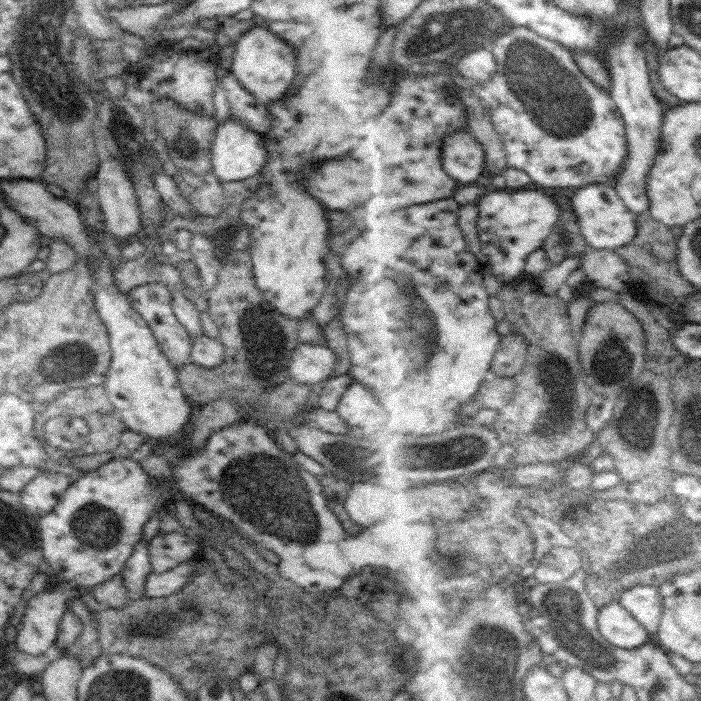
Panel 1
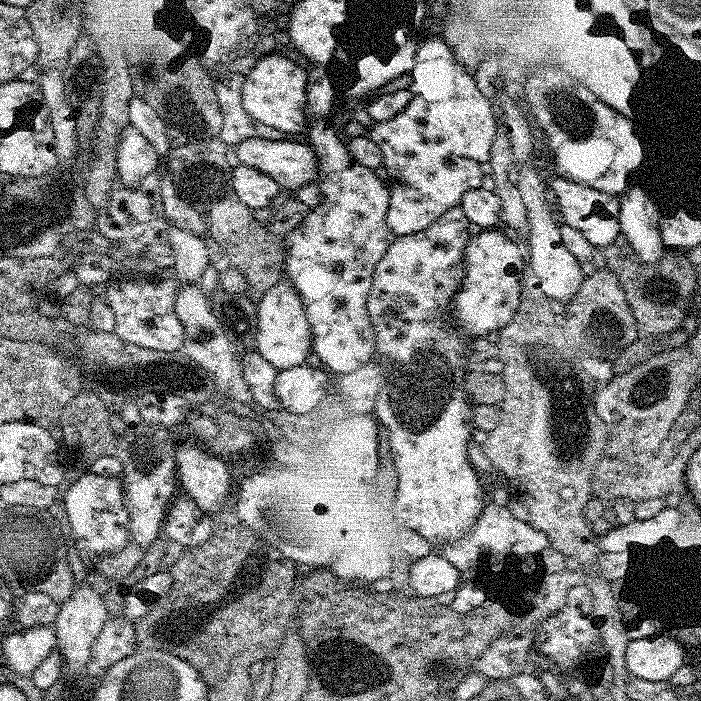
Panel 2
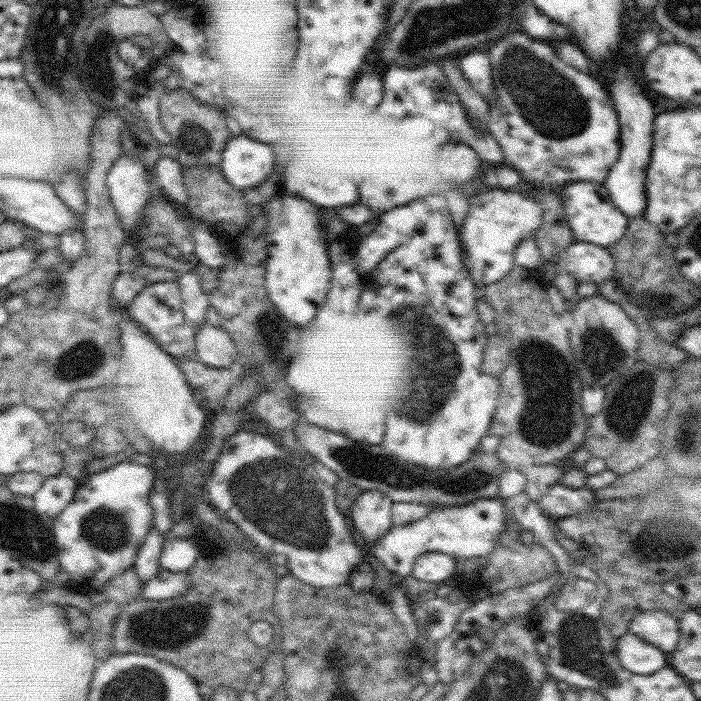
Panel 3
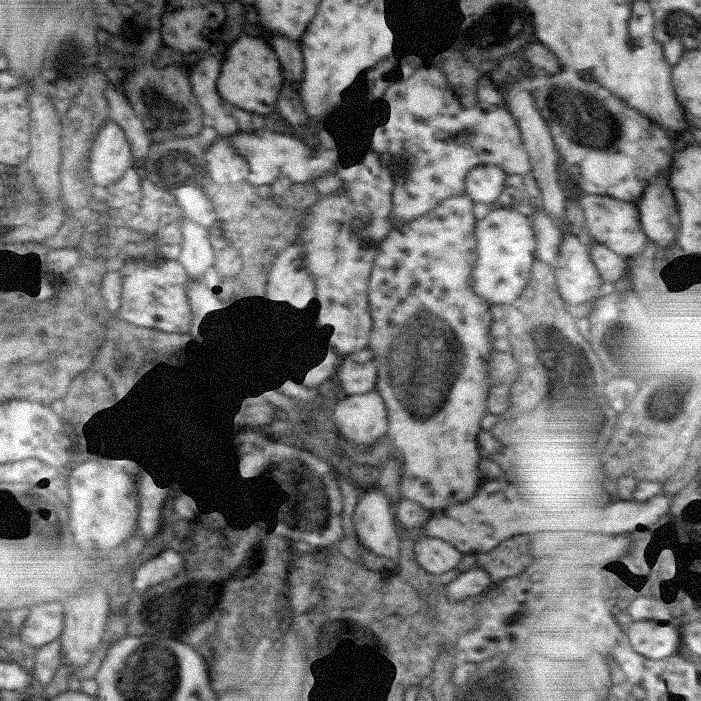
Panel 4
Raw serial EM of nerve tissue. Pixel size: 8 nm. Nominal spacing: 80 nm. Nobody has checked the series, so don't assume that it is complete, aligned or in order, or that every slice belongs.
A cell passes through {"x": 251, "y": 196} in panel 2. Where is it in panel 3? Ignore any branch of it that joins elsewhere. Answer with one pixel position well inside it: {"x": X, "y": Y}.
{"x": 246, "y": 162}

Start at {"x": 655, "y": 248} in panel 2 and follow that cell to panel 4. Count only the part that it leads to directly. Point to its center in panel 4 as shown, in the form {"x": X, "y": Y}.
{"x": 660, "y": 217}

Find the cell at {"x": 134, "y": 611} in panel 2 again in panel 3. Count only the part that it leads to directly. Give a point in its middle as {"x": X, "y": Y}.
{"x": 168, "y": 585}

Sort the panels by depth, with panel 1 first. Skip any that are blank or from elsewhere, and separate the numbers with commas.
1, 3, 4, 2

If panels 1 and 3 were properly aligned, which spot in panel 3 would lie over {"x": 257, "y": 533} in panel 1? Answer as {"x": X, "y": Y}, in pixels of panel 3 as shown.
{"x": 266, "y": 535}

